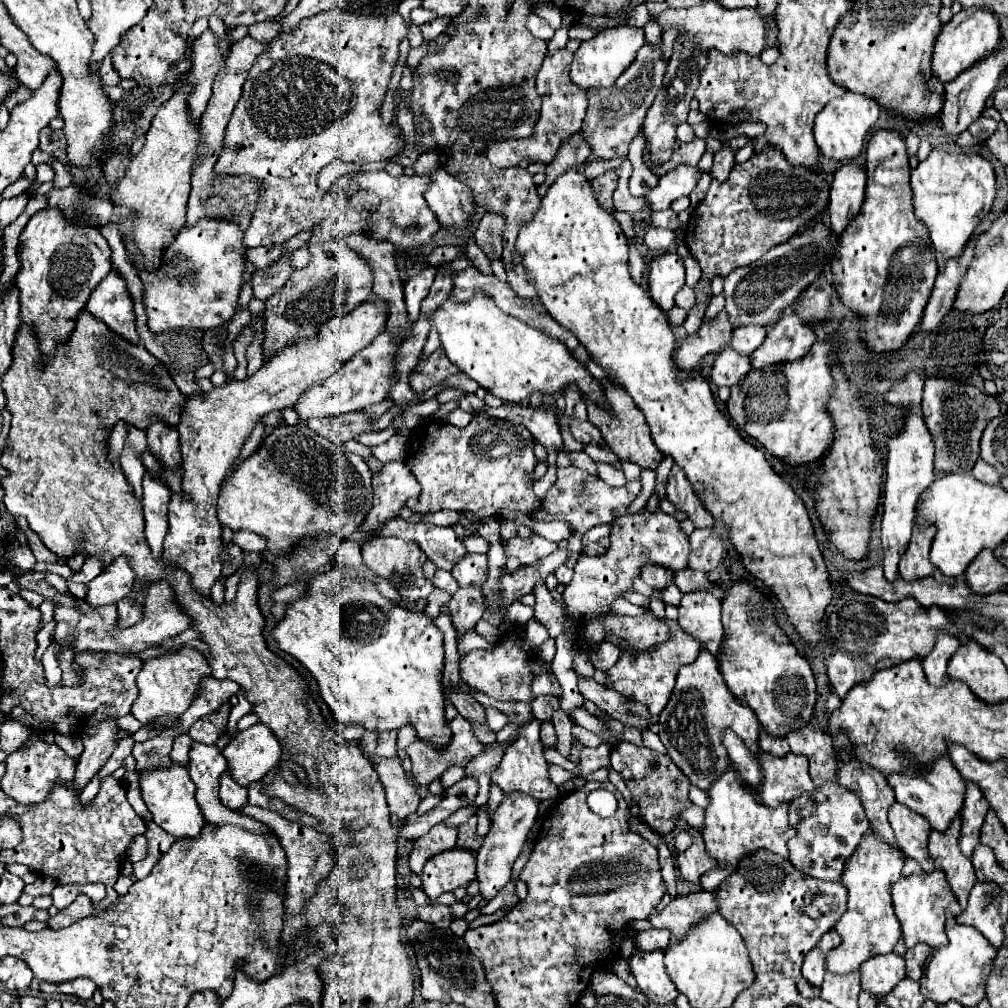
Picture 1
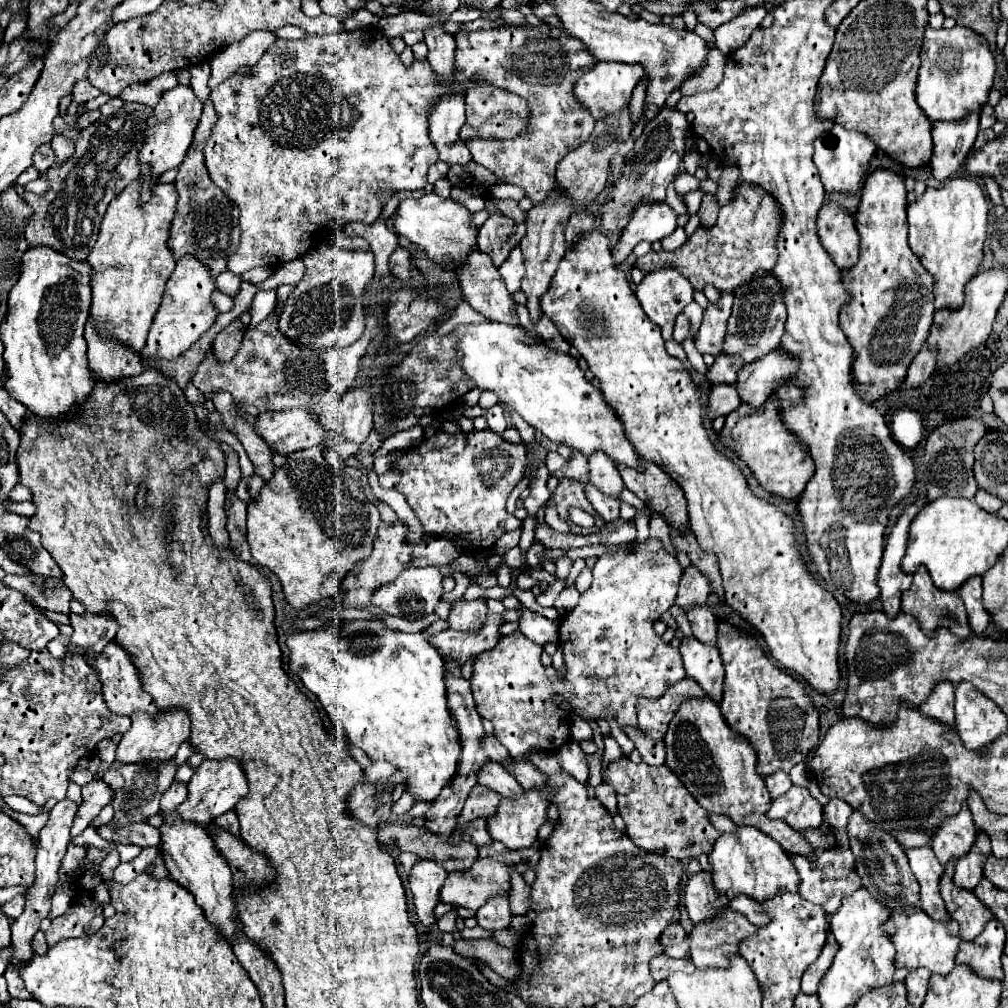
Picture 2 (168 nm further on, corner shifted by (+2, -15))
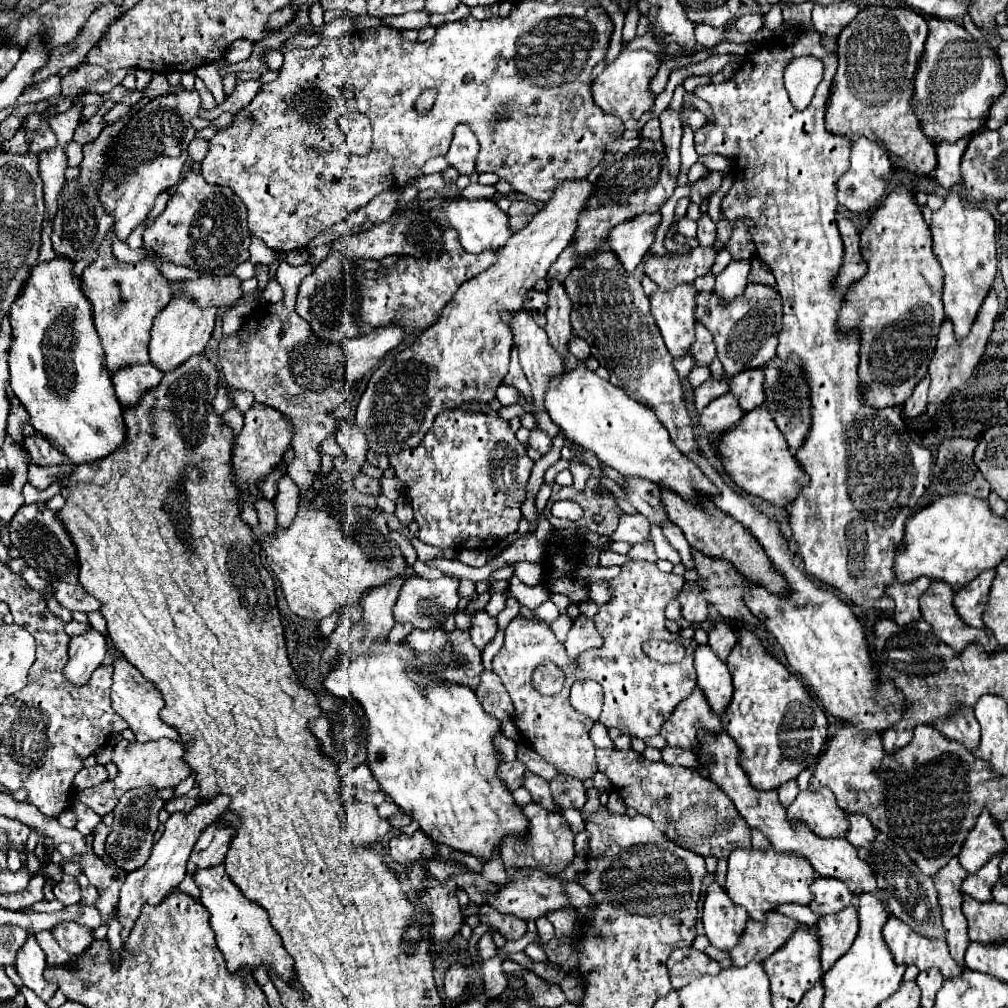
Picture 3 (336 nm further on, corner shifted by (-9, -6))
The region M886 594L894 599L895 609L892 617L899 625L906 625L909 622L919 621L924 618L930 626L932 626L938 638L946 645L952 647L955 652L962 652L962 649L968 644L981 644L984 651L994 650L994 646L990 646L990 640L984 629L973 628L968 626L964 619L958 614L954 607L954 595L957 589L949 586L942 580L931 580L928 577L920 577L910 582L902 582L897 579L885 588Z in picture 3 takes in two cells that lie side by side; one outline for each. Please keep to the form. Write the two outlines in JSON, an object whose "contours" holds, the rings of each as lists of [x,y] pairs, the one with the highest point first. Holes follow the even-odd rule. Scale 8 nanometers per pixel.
{"contours":[[[[920,577],[910,582],[902,582],[897,579],[885,588],[886,594],[894,599],[895,609],[892,617],[899,625],[919,621],[921,618],[919,598],[930,587],[931,579]]],[[[931,580],[930,587],[919,598],[921,618],[932,626],[938,638],[955,652],[968,644],[981,644],[984,651],[994,650],[984,629],[968,626],[954,607],[957,589],[942,580]]]]}

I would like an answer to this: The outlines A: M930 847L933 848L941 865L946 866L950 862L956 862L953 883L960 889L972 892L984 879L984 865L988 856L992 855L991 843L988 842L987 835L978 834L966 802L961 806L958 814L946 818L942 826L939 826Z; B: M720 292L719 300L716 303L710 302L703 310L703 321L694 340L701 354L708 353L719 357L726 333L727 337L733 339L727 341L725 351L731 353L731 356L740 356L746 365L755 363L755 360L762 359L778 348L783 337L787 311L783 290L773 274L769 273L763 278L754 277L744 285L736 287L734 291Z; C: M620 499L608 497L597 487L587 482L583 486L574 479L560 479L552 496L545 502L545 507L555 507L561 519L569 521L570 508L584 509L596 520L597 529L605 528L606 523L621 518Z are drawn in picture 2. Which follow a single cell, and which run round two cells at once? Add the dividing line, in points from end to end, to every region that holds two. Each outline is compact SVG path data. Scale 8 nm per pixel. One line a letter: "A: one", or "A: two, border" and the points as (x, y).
A: two, border (978, 834), (970, 851), (964, 857), (955, 861)
B: two, border (734, 291), (731, 314), (726, 323), (726, 332)
C: two, border (583, 485), (586, 499), (606, 522)

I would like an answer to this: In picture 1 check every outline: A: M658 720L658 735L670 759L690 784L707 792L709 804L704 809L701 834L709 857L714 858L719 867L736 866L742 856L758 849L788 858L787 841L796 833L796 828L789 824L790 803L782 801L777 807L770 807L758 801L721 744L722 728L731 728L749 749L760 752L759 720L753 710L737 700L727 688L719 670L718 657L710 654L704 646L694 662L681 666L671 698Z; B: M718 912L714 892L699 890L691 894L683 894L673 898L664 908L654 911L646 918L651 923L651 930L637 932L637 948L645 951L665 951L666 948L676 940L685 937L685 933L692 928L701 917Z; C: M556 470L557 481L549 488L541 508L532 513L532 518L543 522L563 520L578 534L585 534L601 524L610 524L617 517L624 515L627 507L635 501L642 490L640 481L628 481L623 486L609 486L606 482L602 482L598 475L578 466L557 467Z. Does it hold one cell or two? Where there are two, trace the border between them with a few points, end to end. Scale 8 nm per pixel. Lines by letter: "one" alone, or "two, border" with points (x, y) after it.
A: two, border (730, 762), (717, 777), (705, 790)
B: two, border (651, 927), (664, 928), (677, 939)
C: one

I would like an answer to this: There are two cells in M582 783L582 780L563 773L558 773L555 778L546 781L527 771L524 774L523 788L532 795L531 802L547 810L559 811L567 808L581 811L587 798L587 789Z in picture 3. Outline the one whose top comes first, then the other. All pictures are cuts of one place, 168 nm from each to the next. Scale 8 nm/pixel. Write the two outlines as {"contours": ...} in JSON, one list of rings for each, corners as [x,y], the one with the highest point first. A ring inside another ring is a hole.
{"contours":[[[[527,771],[524,774],[523,788],[532,795],[531,802],[539,804],[539,806],[543,806],[547,810],[559,811],[554,805],[548,781],[544,780],[544,778]]],[[[558,773],[555,778],[548,781],[554,805],[558,809],[577,809],[581,811],[586,803],[587,789],[582,780]]]]}

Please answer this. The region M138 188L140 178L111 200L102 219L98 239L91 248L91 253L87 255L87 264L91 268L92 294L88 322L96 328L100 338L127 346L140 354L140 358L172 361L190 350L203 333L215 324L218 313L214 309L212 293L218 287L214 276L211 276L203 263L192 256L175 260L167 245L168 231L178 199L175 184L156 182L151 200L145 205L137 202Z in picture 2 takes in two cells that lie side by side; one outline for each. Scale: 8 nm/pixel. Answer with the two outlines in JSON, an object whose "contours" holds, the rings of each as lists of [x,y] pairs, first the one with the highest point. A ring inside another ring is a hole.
{"contours":[[[[140,178],[123,189],[121,194],[111,200],[100,225],[98,239],[91,253],[87,255],[87,264],[91,268],[91,306],[88,322],[96,328],[100,338],[118,342],[130,350],[140,354],[147,340],[147,334],[156,311],[159,309],[163,292],[166,290],[168,279],[175,271],[176,260],[167,245],[172,216],[176,210],[178,193],[174,183],[157,183],[152,190],[150,202],[140,205],[137,202],[137,189],[140,188]]],[[[192,256],[176,260],[175,271],[168,279],[159,309],[155,313],[147,340],[140,352],[140,358],[172,361],[190,350],[203,333],[215,324],[218,316],[212,302],[212,293],[218,290],[215,283],[214,276],[211,276],[203,263]]]]}

